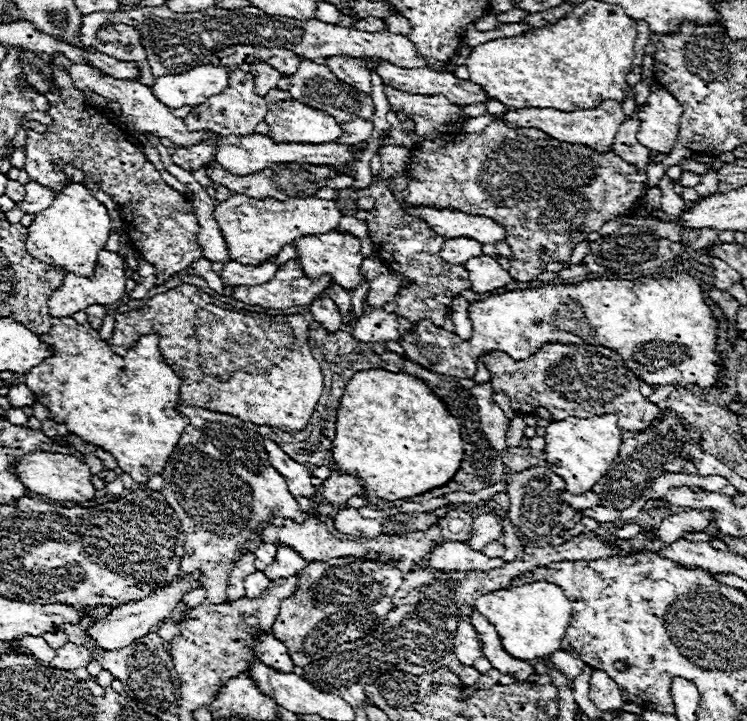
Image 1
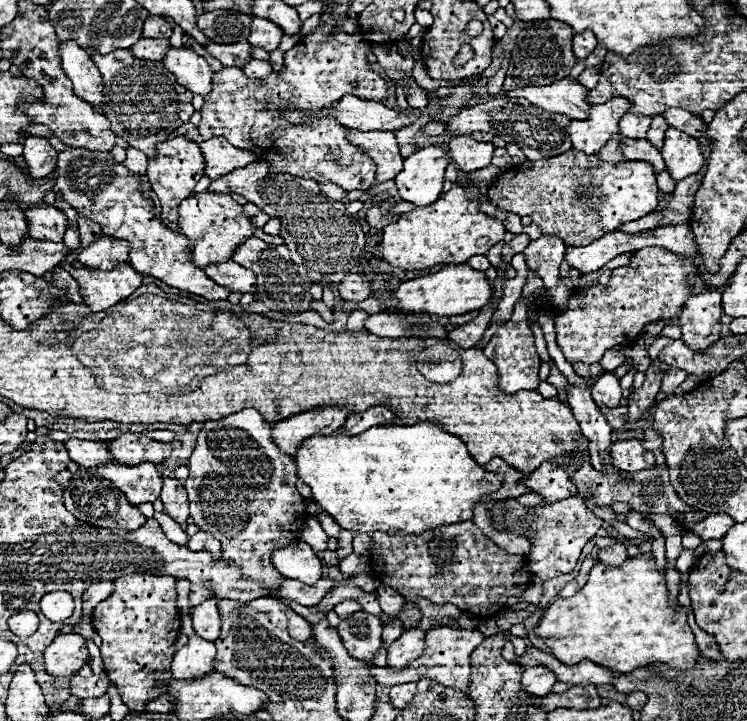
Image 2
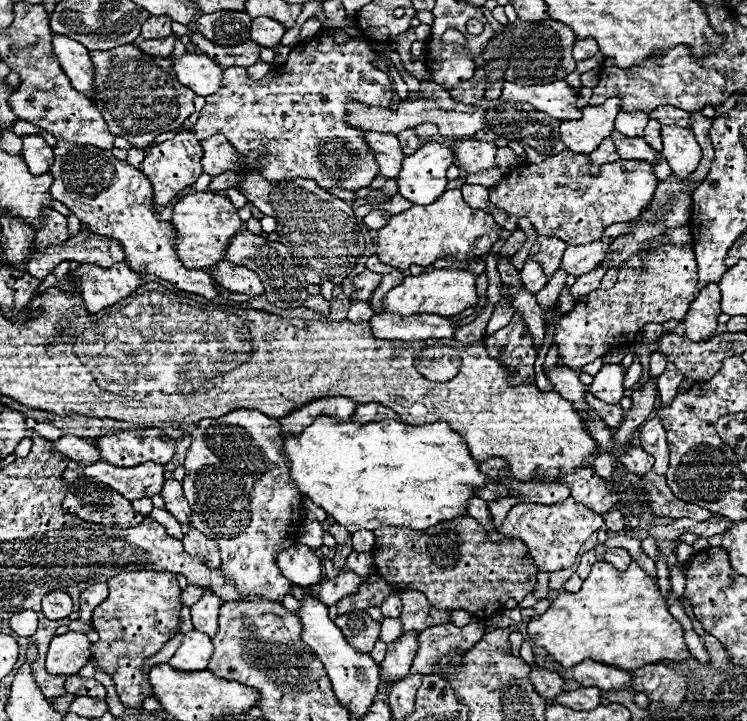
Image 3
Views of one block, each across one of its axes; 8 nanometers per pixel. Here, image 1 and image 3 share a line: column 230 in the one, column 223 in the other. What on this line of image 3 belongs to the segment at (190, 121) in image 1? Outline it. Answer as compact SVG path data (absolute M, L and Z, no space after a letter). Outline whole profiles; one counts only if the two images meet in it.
M318 32L312 38L300 40L290 50L286 64L262 80L250 80L246 70L240 66L224 68L224 86L206 98L206 106L202 108L194 126L196 138L204 140L212 134L224 134L244 156L246 168L260 168L262 176L270 182L278 182L280 178L310 178L324 190L334 186L344 190L360 190L378 176L378 166L370 148L362 140L362 130L344 122L344 106L348 100L370 106L390 104L394 96L392 82L388 74L372 66L374 58L376 54L370 50L366 40L350 38L346 44L338 44L332 36Z

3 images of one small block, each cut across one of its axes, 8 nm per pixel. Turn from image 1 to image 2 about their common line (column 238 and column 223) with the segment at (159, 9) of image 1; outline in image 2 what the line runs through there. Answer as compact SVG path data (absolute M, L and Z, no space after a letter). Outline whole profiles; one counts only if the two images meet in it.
M212 10L212 12L204 12L198 16L198 28L216 44L236 44L236 42L244 42L250 34L248 26L252 22L252 16L248 14L240 14L236 10Z

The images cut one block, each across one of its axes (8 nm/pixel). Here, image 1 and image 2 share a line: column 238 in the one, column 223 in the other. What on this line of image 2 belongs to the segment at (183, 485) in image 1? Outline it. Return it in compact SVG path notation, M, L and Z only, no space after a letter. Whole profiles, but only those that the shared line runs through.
M242 410L224 420L204 422L204 430L198 434L196 448L188 462L190 476L186 478L190 516L194 518L194 524L222 542L222 558L238 564L246 580L264 582L268 586L284 580L270 562L272 552L294 542L300 534L302 520L306 520L302 518L306 512L304 498L296 490L296 464L290 456L284 456L282 460L280 450L270 440L270 430L272 424L266 422L258 410Z

